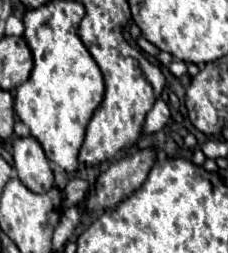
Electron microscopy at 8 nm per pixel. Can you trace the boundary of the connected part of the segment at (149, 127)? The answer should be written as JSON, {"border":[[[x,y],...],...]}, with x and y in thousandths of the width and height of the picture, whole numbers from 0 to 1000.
{"border":[[[689,395],[689,403],[671,411],[671,427],[645,443],[618,522],[627,522],[627,530],[680,530],[680,522],[715,514],[715,506],[741,490],[741,474],[750,474],[750,451],[741,451],[732,411],[724,411],[715,395]]]}

